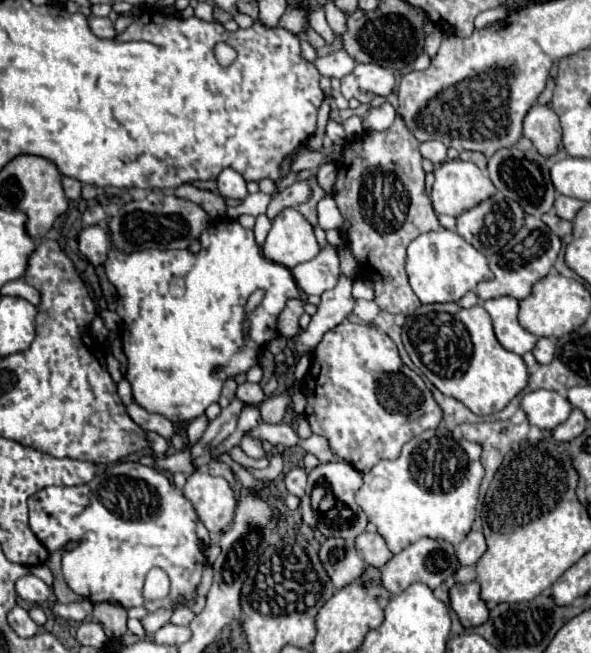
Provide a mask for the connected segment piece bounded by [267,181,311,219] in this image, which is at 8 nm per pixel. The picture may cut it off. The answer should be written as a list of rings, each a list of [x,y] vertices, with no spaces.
[[[301,181],[301,183],[293,183],[291,187],[283,189],[281,193],[277,193],[269,207],[267,207],[267,217],[269,219],[275,219],[279,215],[279,211],[283,211],[285,207],[297,207],[301,203],[305,203],[311,195],[311,189],[309,189],[309,181]]]

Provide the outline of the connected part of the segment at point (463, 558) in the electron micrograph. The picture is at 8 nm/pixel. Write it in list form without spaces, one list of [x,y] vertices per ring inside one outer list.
[[[471,531],[471,533],[457,545],[457,557],[459,557],[459,563],[461,563],[463,567],[475,565],[485,551],[487,551],[485,537],[483,537],[483,533],[479,533],[479,531]]]

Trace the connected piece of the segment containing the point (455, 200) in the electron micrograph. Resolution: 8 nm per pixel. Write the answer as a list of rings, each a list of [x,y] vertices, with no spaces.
[[[451,159],[437,165],[433,173],[435,183],[431,189],[431,203],[437,213],[457,217],[495,193],[491,179],[471,161]]]

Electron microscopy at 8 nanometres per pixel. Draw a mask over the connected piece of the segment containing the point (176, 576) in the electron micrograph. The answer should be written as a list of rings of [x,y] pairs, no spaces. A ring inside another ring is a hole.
[[[133,461],[111,465],[105,471],[101,469],[89,485],[45,487],[29,499],[31,531],[47,549],[63,549],[69,539],[79,541],[77,549],[63,555],[63,577],[71,591],[89,599],[91,603],[109,601],[119,603],[125,609],[145,607],[149,613],[157,609],[175,609],[177,597],[185,597],[185,607],[193,605],[201,573],[207,565],[207,559],[195,535],[195,523],[197,511],[193,503],[171,483],[171,479],[155,467],[145,467]],[[151,567],[161,567],[171,579],[171,591],[161,601],[147,601],[143,597],[143,583]]]

